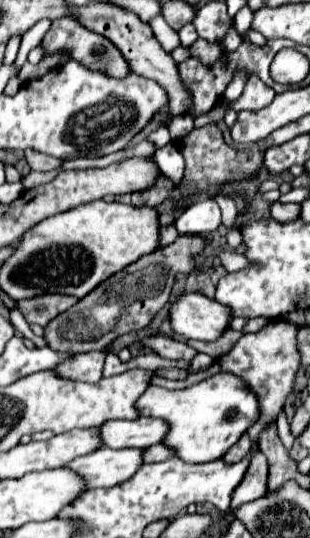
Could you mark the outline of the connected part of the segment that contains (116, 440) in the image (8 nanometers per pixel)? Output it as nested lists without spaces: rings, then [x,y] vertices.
[[[137,418],[137,420],[107,420],[99,426],[101,446],[121,450],[121,448],[149,448],[159,444],[165,436],[165,422],[157,418]]]

